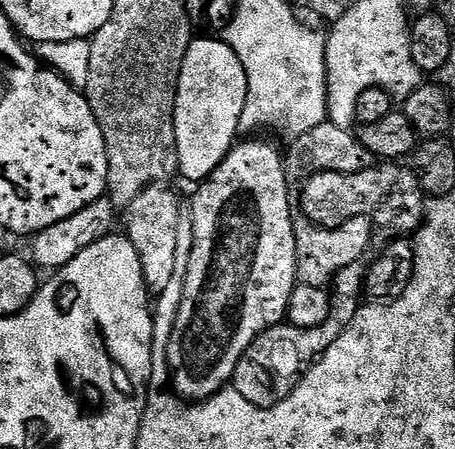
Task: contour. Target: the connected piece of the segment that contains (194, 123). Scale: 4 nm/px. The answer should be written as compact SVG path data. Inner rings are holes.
M222 39L195 40L178 61L173 103L169 108L169 132L175 135L175 164L187 180L204 181L232 147L231 131L237 128L235 72L237 76L233 53Z

